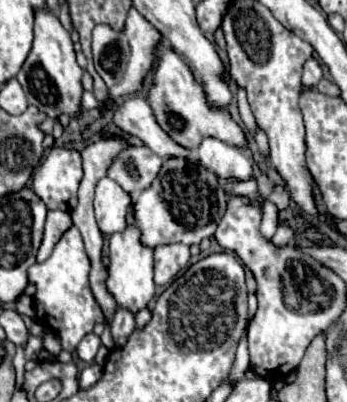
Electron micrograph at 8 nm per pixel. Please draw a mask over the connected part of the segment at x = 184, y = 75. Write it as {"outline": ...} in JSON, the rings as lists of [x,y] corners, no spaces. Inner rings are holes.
{"outline":[[[159,42],[155,48],[155,66],[153,66],[153,84],[147,92],[147,102],[157,118],[157,124],[181,146],[193,150],[199,146],[201,138],[213,136],[231,146],[247,146],[247,138],[237,122],[223,110],[211,110],[207,106],[201,84],[193,78],[191,68],[185,60],[173,52],[165,42]]]}

